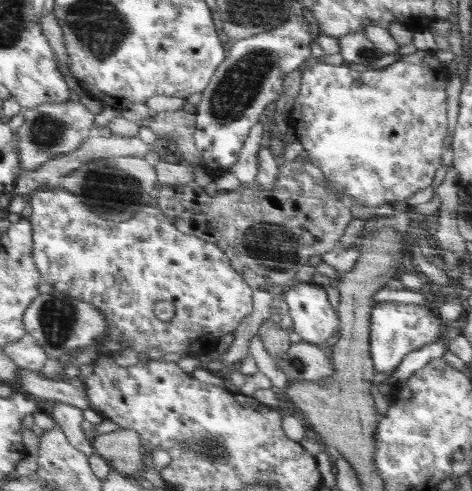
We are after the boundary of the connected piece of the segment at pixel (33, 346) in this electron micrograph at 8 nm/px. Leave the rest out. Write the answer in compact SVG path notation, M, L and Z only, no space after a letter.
M26 333L20 340L11 345L1 347L6 356L22 369L41 374L44 363L49 359L49 356L44 352L44 349L34 340L33 336Z

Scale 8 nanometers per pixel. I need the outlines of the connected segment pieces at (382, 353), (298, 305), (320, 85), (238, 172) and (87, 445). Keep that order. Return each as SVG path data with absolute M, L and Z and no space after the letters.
M384 301L373 307L369 331L369 351L372 353L376 372L394 370L402 358L420 346L434 342L440 336L440 320L428 310L428 306L416 303Z
M299 282L280 294L293 320L294 331L302 337L302 341L324 346L338 330L339 316L328 304L324 287L312 282Z
M420 50L377 70L354 67L346 62L340 65L320 63L306 69L288 117L310 162L328 178L328 192L340 197L342 194L338 192L350 194L364 206L382 206L408 200L413 193L432 185L432 176L440 168L442 140L448 130L444 90L448 78L440 78L442 72L444 66L438 58Z
M257 123L252 127L250 134L244 141L236 164L233 164L227 170L227 172L234 174L238 178L243 187L251 185L254 182L254 177L258 174L257 154L262 148L260 146L263 132L262 127L263 125L261 123Z
M56 401L49 402L53 403L50 417L54 419L56 425L66 435L70 445L81 450L86 456L96 454L93 450L92 441L81 429L81 422L84 420L83 410L76 408L76 406L72 407L68 404L56 403Z

